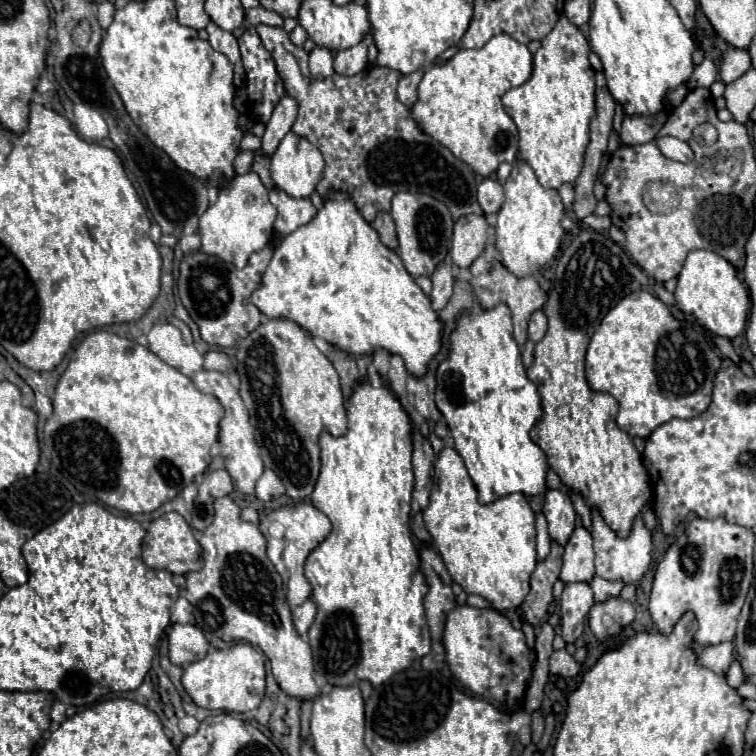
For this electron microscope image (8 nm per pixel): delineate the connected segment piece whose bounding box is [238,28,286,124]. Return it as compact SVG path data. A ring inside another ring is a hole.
M248 28L240 38L240 54L246 70L250 110L258 122L268 122L276 102L286 94L270 52L264 48L256 28Z

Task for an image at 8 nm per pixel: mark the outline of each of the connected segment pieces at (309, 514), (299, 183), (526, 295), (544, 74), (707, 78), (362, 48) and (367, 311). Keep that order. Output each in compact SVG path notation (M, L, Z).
M296 502L296 504L268 512L266 518L260 522L259 529L268 540L268 558L274 562L276 570L283 578L288 604L294 608L294 606L306 602L310 598L312 586L304 578L304 562L306 562L310 550L328 538L330 520L318 508L314 508L310 502Z
M290 132L272 154L270 172L280 190L294 198L308 198L324 174L324 158L314 144Z
M492 242L484 248L482 256L470 266L470 272L472 272L472 288L474 288L474 294L476 294L478 304L482 308L494 308L496 304L502 304L502 302L508 304L508 308L512 312L512 322L514 322L514 340L522 348L528 340L528 320L530 320L532 312L540 310L546 304L546 294L538 286L536 278L534 276L516 278L514 274L510 274L504 268L502 258L500 258L500 254Z
M562 14L554 30L534 54L534 72L528 82L502 96L504 110L520 132L520 160L528 162L544 188L574 184L588 146L588 126L594 116L594 70L588 62L590 44Z
M702 60L702 64L698 64L694 68L694 74L692 74L690 80L687 83L689 90L695 88L710 88L710 84L718 78L718 68L712 64L712 60Z
M366 36L358 46L352 46L352 48L336 52L336 58L334 58L336 74L340 74L340 76L354 76L354 74L362 72L366 62L368 62L368 58L366 58L368 44L370 44L370 36Z
M330 192L318 216L282 240L248 302L270 320L292 320L310 336L324 338L352 356L370 356L376 350L402 356L406 370L416 378L426 376L430 360L442 348L444 322L432 308L432 300L408 274L400 256L380 242L378 232L360 216L348 194L342 192Z

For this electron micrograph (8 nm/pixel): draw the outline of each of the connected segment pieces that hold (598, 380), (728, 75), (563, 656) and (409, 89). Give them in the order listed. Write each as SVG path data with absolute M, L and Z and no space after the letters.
M646 290L628 294L604 316L586 352L586 380L590 388L608 392L618 400L618 426L632 438L648 438L660 424L672 418L694 418L704 412L712 400L712 378L718 368L720 358L704 340L704 334L676 320L668 306Z
M728 48L724 52L722 64L720 64L720 78L724 84L730 84L734 80L738 80L740 76L744 76L744 72L748 72L748 62L750 56L746 50L738 50L738 48Z
M554 650L550 656L550 674L554 678L572 678L582 672L582 664L574 662L574 658L566 650Z
M418 70L418 72L412 72L412 74L408 74L408 76L404 76L400 80L400 84L398 84L398 100L404 106L412 108L412 104L416 104L416 88L418 88L424 72L426 70Z

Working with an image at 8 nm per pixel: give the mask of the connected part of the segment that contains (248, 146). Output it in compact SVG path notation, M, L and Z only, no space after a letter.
M246 134L240 142L240 150L260 150L262 148L262 138L256 134Z

